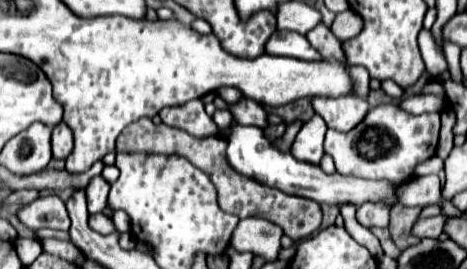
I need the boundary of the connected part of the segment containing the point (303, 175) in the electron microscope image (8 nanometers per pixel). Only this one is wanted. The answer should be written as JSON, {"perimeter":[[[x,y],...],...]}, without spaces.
{"perimeter":[[[237,125],[233,127],[233,135],[229,139],[227,151],[225,151],[227,163],[241,175],[251,177],[263,185],[281,189],[283,193],[313,199],[317,203],[329,203],[329,205],[341,205],[341,203],[355,203],[361,205],[365,201],[385,201],[395,203],[395,185],[387,185],[387,181],[365,181],[345,175],[327,175],[319,165],[297,161],[291,151],[281,151],[273,139],[269,139],[263,129],[257,127],[245,127]]]}

